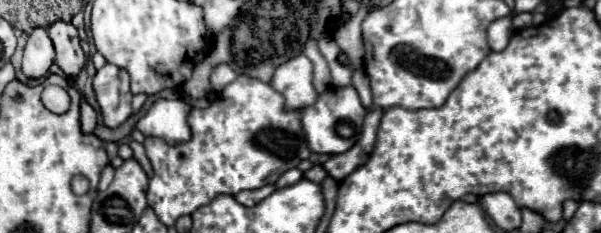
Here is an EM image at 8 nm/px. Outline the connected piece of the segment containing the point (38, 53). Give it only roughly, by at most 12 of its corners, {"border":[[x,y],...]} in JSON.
{"border":[[36,28],[26,42],[22,70],[42,78],[54,62],[46,28]]}

